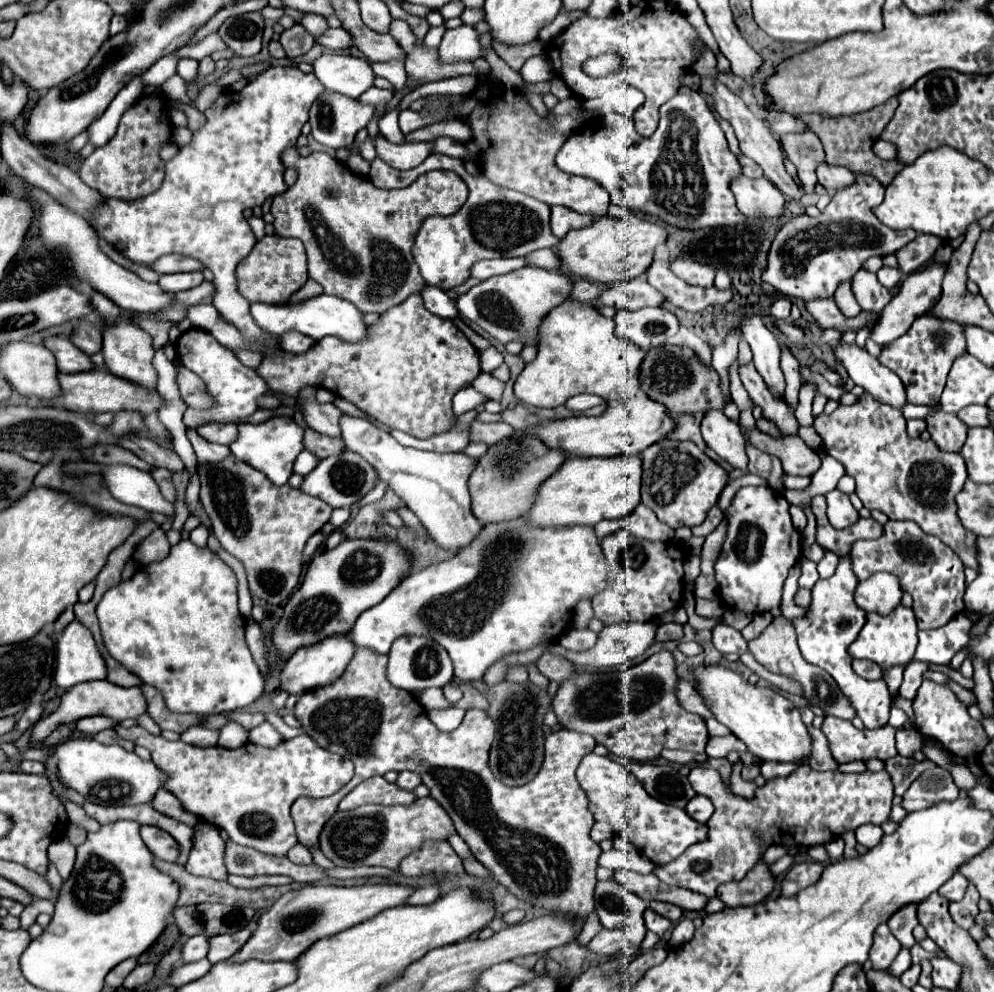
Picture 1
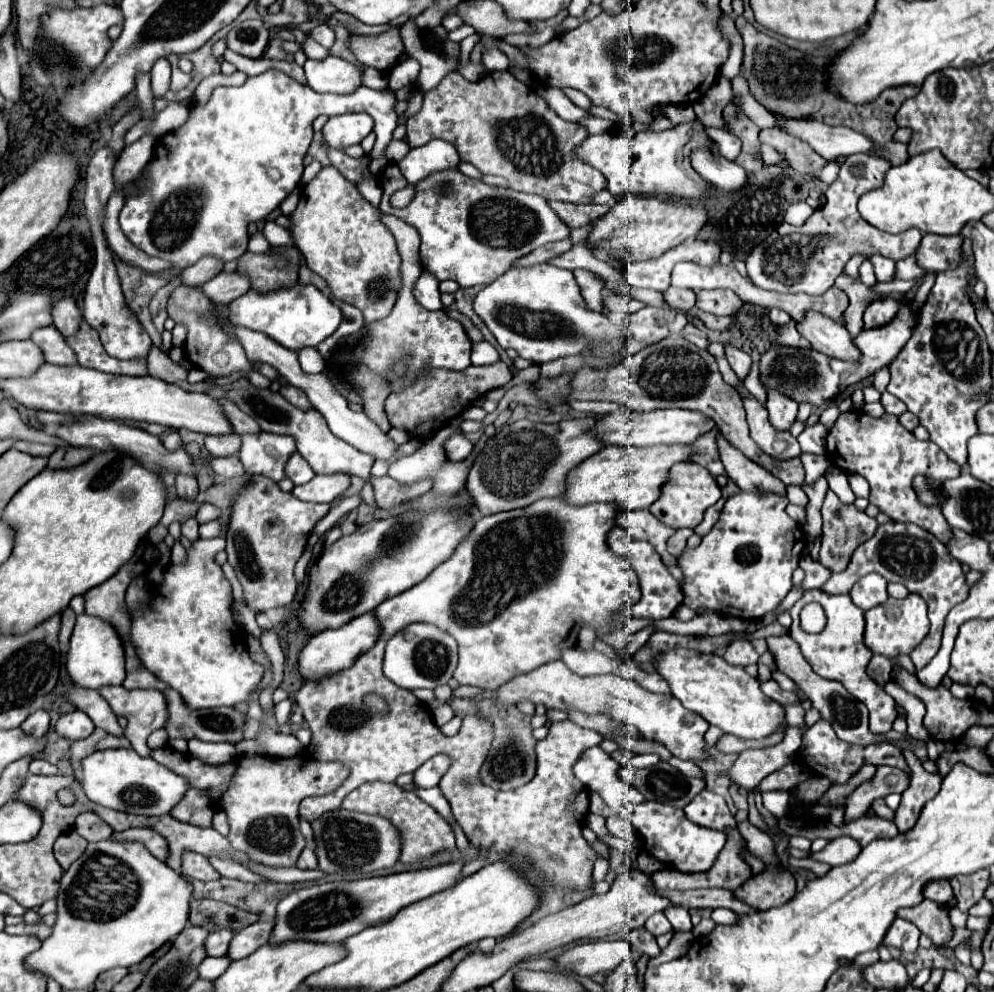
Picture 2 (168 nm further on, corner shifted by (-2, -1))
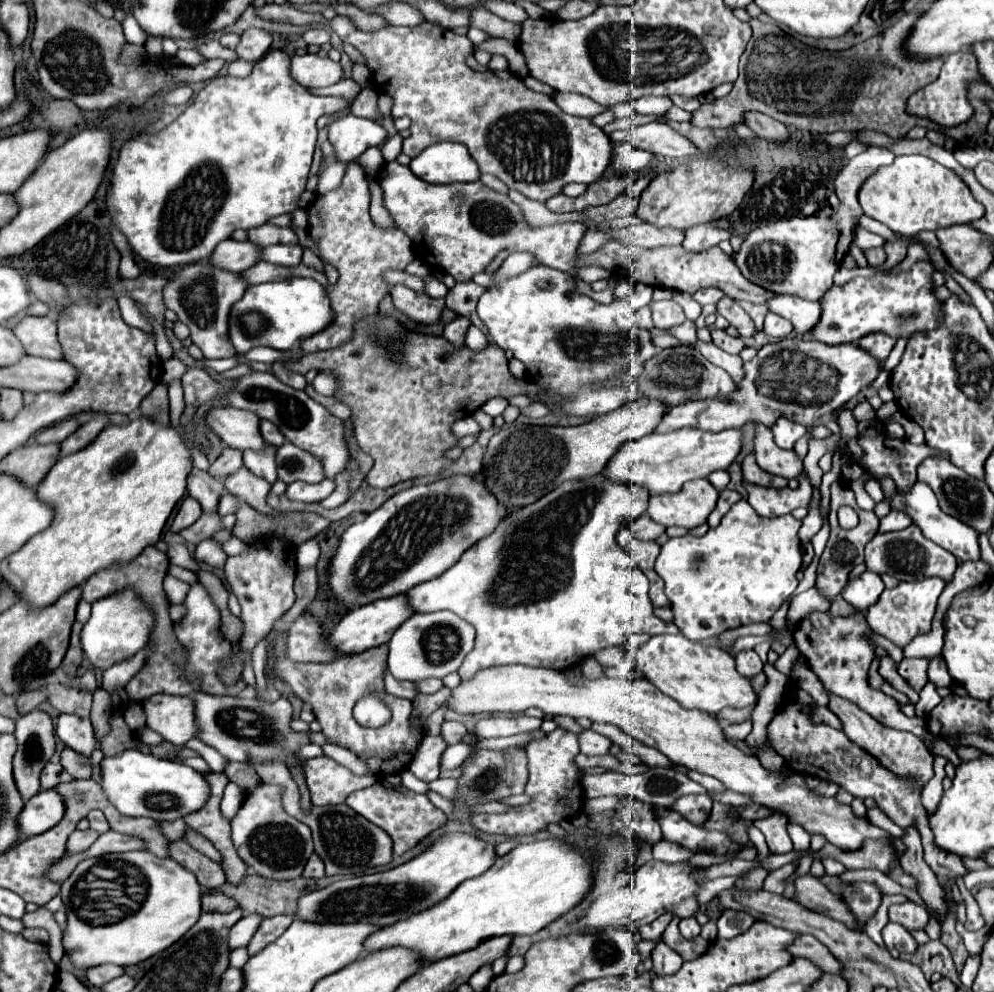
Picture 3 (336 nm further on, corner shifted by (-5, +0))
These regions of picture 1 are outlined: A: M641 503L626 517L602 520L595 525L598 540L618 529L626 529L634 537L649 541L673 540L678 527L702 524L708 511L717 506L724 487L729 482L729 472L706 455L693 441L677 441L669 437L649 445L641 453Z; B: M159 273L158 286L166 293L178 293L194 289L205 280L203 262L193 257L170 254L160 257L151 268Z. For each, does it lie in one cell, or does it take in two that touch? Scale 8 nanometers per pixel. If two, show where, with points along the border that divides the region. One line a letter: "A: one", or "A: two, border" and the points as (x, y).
A: two, border (641, 501), (658, 517), (674, 530)
B: two, border (201, 272), (194, 270), (160, 275)

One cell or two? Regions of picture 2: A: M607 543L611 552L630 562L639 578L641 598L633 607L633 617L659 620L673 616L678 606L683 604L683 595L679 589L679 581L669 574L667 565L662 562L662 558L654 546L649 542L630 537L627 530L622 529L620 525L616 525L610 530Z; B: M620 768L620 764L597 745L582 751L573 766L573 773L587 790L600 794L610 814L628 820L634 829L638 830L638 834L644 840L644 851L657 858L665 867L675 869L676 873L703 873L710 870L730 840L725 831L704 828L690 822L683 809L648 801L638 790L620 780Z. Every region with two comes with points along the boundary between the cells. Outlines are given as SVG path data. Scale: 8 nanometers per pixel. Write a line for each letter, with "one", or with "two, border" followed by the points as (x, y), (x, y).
A: one
B: one

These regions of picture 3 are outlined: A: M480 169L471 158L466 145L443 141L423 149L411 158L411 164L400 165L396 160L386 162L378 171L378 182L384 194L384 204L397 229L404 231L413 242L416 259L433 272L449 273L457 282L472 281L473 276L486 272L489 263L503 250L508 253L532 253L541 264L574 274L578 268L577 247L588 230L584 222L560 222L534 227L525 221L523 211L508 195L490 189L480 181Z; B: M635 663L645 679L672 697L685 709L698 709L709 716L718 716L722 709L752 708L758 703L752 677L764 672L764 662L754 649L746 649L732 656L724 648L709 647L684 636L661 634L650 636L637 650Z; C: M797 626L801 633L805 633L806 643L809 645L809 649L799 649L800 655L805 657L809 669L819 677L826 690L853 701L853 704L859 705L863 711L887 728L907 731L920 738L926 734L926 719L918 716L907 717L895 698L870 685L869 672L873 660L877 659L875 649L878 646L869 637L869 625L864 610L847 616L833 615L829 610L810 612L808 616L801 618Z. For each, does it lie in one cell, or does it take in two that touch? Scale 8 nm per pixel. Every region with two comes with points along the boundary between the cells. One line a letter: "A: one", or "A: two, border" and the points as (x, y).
A: two, border (409, 166), (412, 172), (427, 182), (447, 183), (479, 180)
B: two, border (734, 656), (736, 669), (742, 675), (751, 677)
C: one

